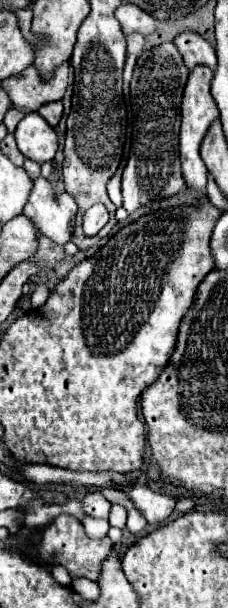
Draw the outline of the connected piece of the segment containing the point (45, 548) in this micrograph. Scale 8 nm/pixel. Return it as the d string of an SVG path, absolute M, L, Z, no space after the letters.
M62 515L62 517L54 519L54 523L48 525L44 531L38 531L36 535L32 535L32 539L28 541L28 547L32 547L44 563L66 567L72 579L86 577L90 581L98 581L102 563L112 553L112 541L108 537L104 537L100 541L90 539L84 533L82 523L78 523L74 517L68 517L68 515Z

